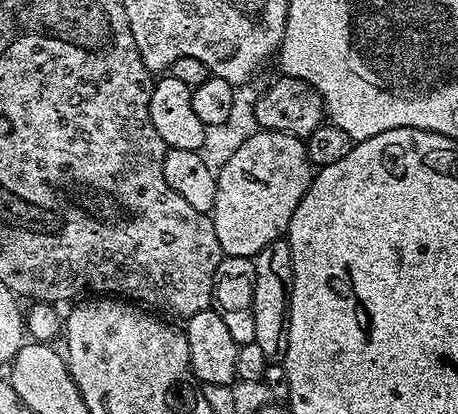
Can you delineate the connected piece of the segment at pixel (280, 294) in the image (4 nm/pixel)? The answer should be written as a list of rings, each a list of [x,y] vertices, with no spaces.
[[[285,237],[272,240],[254,258],[256,268],[256,280],[254,281],[254,315],[256,316],[256,336],[254,341],[260,344],[260,349],[264,351],[267,363],[285,363],[288,352],[288,324],[290,323],[290,289],[294,283],[294,261],[290,255],[290,243]]]

